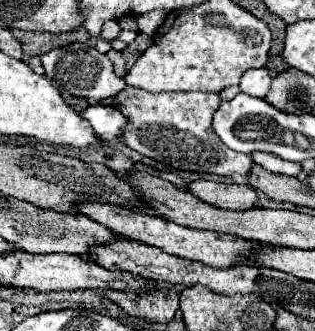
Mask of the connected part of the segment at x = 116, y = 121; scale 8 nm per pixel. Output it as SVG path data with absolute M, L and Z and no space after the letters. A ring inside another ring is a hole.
M90 105L84 113L80 113L86 121L90 121L92 129L100 139L112 139L120 137L124 133L124 125L128 125L128 119L116 109L116 107L104 107L104 105Z

